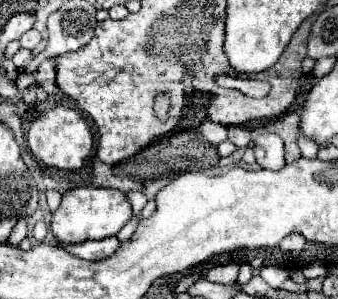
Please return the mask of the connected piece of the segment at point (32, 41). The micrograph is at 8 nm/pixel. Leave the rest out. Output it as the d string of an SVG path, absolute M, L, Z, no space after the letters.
M30 29L30 31L26 31L26 33L20 37L20 45L26 47L26 49L36 49L40 41L42 41L42 35L40 35L40 31L36 31L36 29Z

